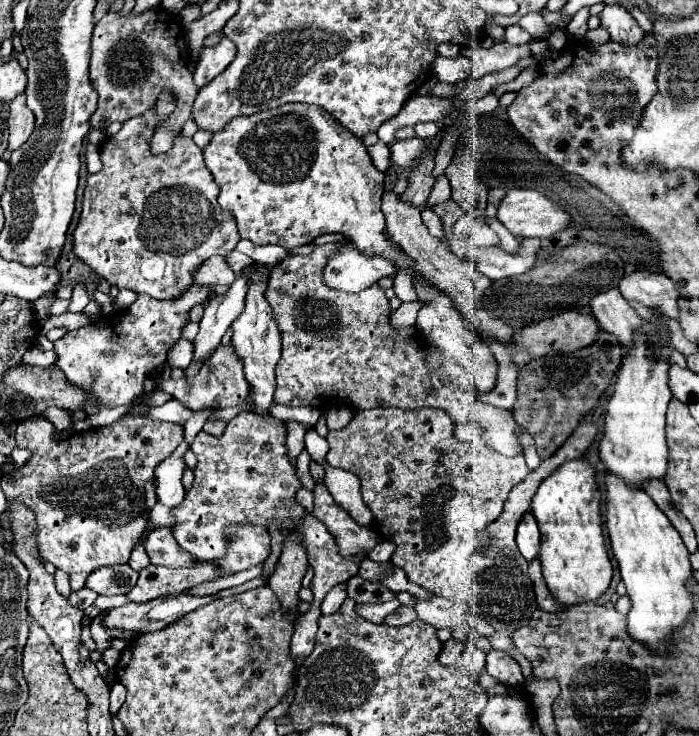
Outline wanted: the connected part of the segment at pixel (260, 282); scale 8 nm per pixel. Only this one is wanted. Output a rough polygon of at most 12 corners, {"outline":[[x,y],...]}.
{"outline":[[267,271],[251,273],[231,345],[253,411],[275,405],[281,335],[265,301]]}

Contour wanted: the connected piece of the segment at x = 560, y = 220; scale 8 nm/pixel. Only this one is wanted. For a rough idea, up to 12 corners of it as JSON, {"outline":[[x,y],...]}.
{"outline":[[511,188],[497,219],[521,237],[551,237],[569,215],[536,189]]}

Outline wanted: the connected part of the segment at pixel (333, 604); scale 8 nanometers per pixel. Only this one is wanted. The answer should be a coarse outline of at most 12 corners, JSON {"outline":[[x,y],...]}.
{"outline":[[345,583],[336,585],[325,597],[321,612],[330,615],[347,598]]}

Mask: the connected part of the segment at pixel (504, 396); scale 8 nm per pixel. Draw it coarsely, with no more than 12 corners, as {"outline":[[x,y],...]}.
{"outline":[[489,344],[498,362],[496,386],[477,400],[512,410],[518,373],[510,353]]}

